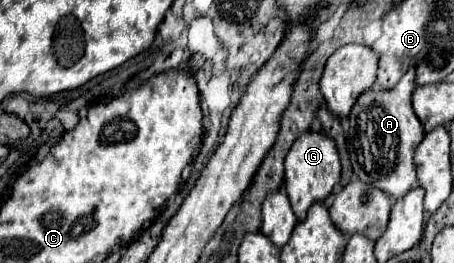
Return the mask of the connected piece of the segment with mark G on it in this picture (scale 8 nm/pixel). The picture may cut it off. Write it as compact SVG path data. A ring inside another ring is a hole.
M307 132L297 138L293 148L285 158L285 192L297 220L305 220L309 208L315 202L323 202L341 178L341 164L335 142L323 132Z

